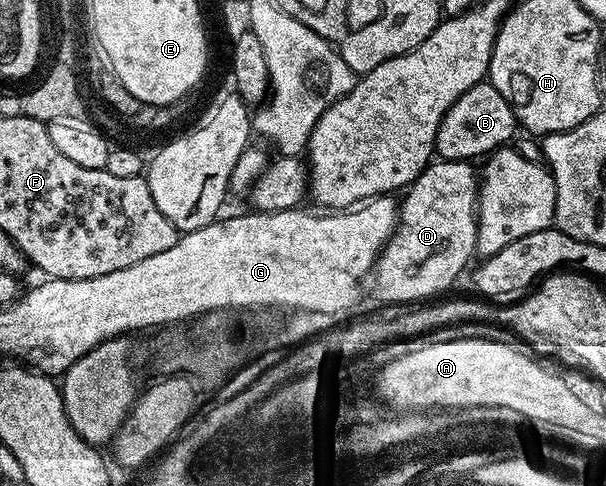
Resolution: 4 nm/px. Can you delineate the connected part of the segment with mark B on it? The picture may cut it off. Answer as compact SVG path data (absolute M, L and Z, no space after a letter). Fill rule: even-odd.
M474 84L443 116L441 126L437 130L435 139L435 151L441 160L466 160L478 161L486 158L497 148L510 145L517 132L515 111L505 102L501 90L497 90L490 84ZM512 135L512 136L511 136Z

